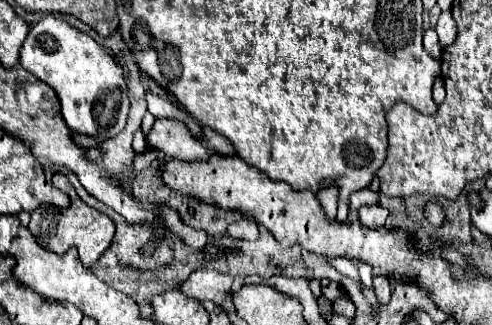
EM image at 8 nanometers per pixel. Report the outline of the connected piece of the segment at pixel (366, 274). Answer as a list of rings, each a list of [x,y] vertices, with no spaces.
[[[353,259],[353,264],[359,268],[359,276],[364,287],[373,290],[372,267],[359,259]]]

